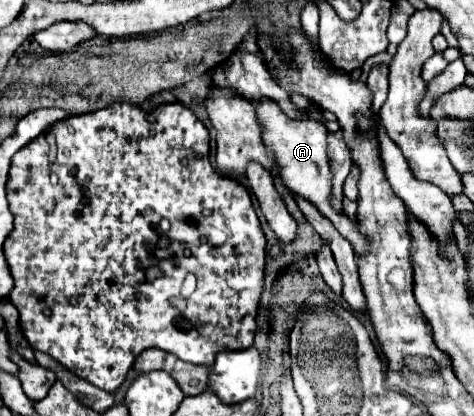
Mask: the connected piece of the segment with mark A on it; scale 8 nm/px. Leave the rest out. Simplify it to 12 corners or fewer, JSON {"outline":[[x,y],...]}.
{"outline":[[258,100],[262,138],[290,192],[310,200],[350,240],[368,248],[358,222],[330,204],[328,130],[290,120]]}

